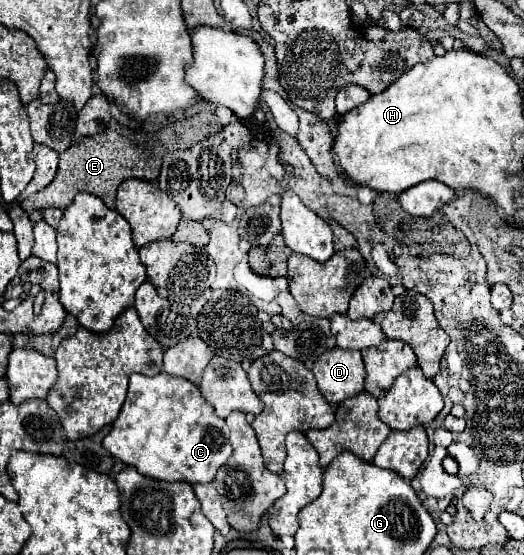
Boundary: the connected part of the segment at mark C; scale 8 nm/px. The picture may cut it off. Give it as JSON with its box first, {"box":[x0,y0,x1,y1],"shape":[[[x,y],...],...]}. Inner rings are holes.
{"box":[102,373,232,485],"shape":[[[136,373],[130,375],[122,411],[102,443],[112,457],[146,477],[196,485],[214,481],[220,465],[232,455],[228,433],[226,421],[214,413],[212,405],[204,401],[194,383],[168,373],[154,377]]]}

